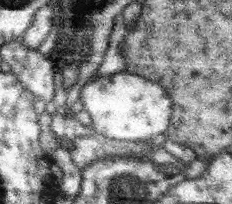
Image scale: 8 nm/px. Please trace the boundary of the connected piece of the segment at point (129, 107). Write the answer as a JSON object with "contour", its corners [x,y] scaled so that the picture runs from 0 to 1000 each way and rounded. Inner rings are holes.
{"contour":[[[539,343],[483,368],[422,377],[414,392],[388,392],[358,422],[341,485],[353,490],[362,515],[358,539],[388,554],[397,618],[414,652],[504,691],[629,691],[651,672],[672,672],[681,657],[707,657],[707,642],[724,632],[737,539],[746,539],[741,480],[724,471],[690,407],[612,373],[586,373],[586,363]]]}

